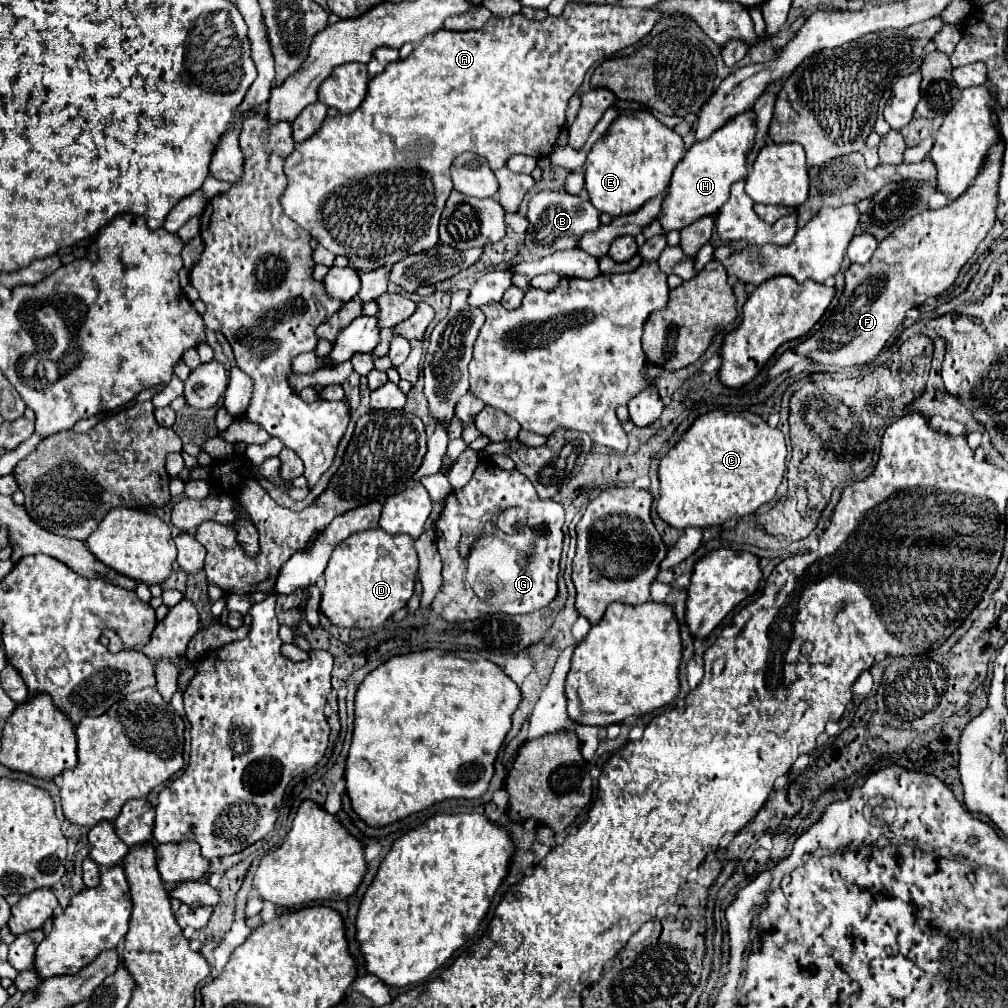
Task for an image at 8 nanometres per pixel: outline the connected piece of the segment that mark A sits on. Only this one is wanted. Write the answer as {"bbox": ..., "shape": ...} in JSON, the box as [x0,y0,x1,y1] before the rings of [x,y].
{"bbox":[279,5,661,273],"shape":[[[565,5],[565,11],[561,17],[547,17],[545,21],[527,21],[521,13],[517,13],[513,17],[507,17],[505,21],[489,19],[489,25],[485,25],[485,29],[479,29],[479,31],[457,33],[457,31],[449,31],[449,29],[439,29],[439,31],[427,35],[421,41],[421,45],[407,59],[387,65],[381,75],[377,75],[375,79],[369,81],[367,97],[365,97],[361,107],[348,115],[339,113],[335,117],[327,117],[323,121],[321,129],[313,137],[295,145],[295,151],[285,161],[287,187],[285,187],[281,201],[279,201],[283,211],[297,225],[301,225],[305,231],[309,231],[309,235],[313,239],[317,239],[319,245],[329,249],[333,255],[347,257],[351,267],[357,269],[359,273],[373,271],[379,267],[393,267],[397,261],[405,259],[409,255],[435,249],[439,243],[439,233],[437,233],[439,217],[445,209],[445,201],[447,201],[449,193],[453,191],[453,181],[451,181],[451,173],[449,173],[453,159],[461,153],[467,153],[467,151],[479,153],[479,155],[485,155],[491,169],[497,171],[515,153],[533,155],[533,157],[547,157],[553,151],[553,145],[557,143],[561,127],[565,123],[567,101],[579,89],[579,85],[583,83],[583,77],[591,69],[591,65],[595,61],[599,61],[601,57],[617,53],[623,47],[633,45],[639,39],[643,39],[653,29],[653,25],[659,17],[661,17],[661,13],[657,13],[653,9],[621,9],[617,5]]]}

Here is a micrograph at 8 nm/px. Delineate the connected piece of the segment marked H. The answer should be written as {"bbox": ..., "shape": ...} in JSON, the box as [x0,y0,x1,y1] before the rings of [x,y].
{"bbox":[657,109,757,231],"shape":[[[749,109],[731,121],[727,121],[709,139],[693,143],[681,163],[675,167],[669,195],[663,201],[657,221],[665,231],[679,231],[701,217],[717,213],[717,209],[729,199],[729,187],[747,177],[747,155],[753,151],[757,135],[757,115]]]}

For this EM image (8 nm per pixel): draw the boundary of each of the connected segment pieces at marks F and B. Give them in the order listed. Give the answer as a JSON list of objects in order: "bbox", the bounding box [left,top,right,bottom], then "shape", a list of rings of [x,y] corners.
[{"bbox":[793,141,1005,367],"shape":[[[999,141],[997,147],[993,147],[989,151],[989,161],[985,161],[985,169],[977,175],[977,179],[973,181],[973,187],[969,187],[951,205],[937,209],[937,211],[919,213],[919,217],[913,217],[913,221],[907,221],[901,229],[895,229],[885,241],[881,241],[867,265],[851,265],[845,271],[845,291],[839,299],[839,305],[833,307],[827,321],[821,325],[821,329],[815,335],[805,339],[793,351],[803,357],[809,357],[813,363],[829,365],[829,367],[833,367],[833,365],[835,367],[865,365],[885,347],[887,339],[903,325],[909,309],[919,307],[921,303],[925,303],[927,297],[941,295],[945,289],[949,289],[953,285],[953,281],[957,279],[961,267],[969,261],[969,257],[975,253],[977,245],[985,239],[985,235],[989,233],[989,229],[995,223],[1003,149],[1005,149],[1003,141]]]},{"bbox":[525,191,599,257],"shape":[[[541,191],[529,201],[529,229],[525,235],[525,245],[531,255],[547,257],[561,249],[577,249],[579,239],[585,233],[597,231],[599,211],[591,205],[591,201],[583,201],[579,195],[569,195],[565,191]]]}]

